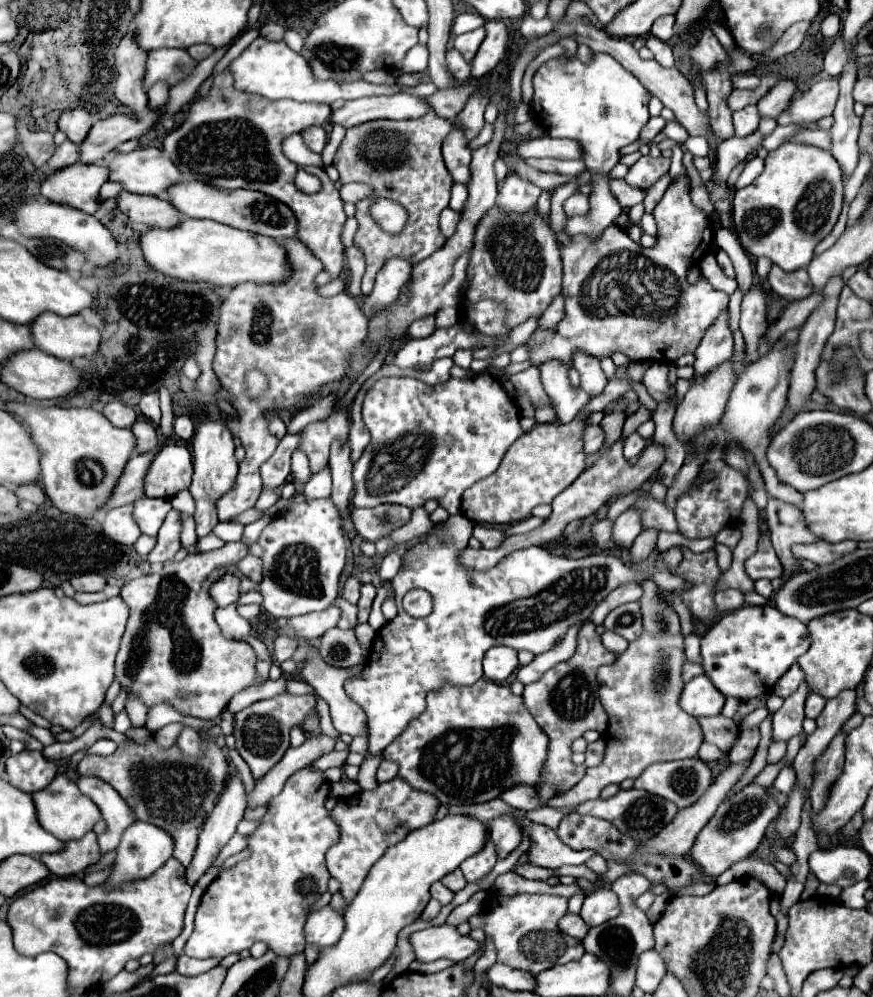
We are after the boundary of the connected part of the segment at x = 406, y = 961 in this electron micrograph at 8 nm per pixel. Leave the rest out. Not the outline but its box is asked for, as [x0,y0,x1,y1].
[387,919,434,980]

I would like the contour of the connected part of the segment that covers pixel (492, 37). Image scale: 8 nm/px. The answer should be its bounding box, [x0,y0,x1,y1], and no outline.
[472,22,508,78]

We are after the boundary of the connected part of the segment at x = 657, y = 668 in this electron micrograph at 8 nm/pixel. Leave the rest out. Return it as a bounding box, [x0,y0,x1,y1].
[548,580,702,808]

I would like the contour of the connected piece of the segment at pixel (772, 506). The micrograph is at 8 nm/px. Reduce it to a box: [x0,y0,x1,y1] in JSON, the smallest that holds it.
[766,498,820,576]

